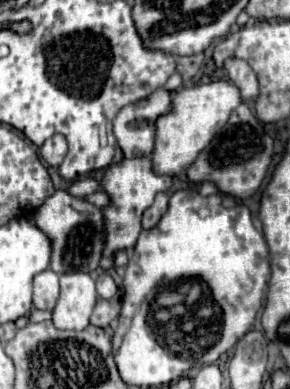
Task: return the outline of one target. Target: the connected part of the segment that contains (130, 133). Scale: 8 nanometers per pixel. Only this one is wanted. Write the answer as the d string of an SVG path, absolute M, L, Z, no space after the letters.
M154 92L150 98L124 106L114 118L114 136L124 152L124 158L150 156L154 146L154 120L168 112L170 100L164 92Z

